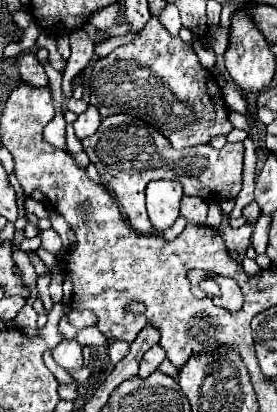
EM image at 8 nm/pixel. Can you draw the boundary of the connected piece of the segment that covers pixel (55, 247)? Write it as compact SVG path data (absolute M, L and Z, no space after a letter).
M54 228L44 230L40 238L42 238L42 246L44 246L48 252L60 254L60 252L64 250L64 244L62 244L62 240L60 240L60 236L58 236L58 232L56 232Z

